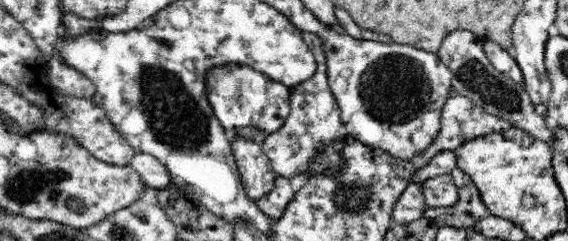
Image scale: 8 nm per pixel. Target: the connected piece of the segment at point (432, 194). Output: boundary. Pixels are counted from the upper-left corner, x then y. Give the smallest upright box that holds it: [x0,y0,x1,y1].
[421,174,458,208]

